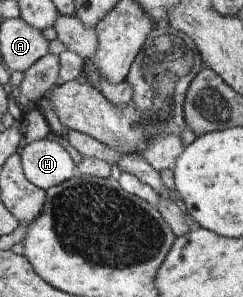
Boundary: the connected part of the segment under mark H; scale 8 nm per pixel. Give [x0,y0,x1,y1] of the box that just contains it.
[18,138,74,191]

